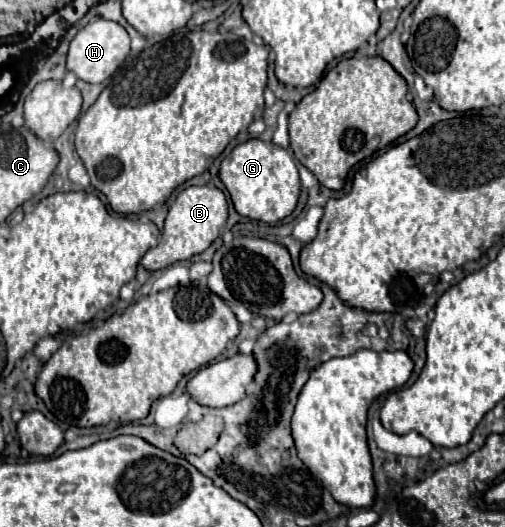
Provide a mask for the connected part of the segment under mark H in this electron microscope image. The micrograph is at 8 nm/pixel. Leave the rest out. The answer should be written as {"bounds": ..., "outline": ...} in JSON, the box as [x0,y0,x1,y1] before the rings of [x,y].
{"bounds":[66,17,130,83],"outline":[[[98,17],[96,21],[92,21],[84,29],[80,29],[78,35],[72,39],[66,67],[68,67],[68,71],[76,73],[80,79],[84,79],[88,83],[102,83],[120,67],[120,63],[128,57],[128,53],[130,53],[128,31],[116,21]]]}

